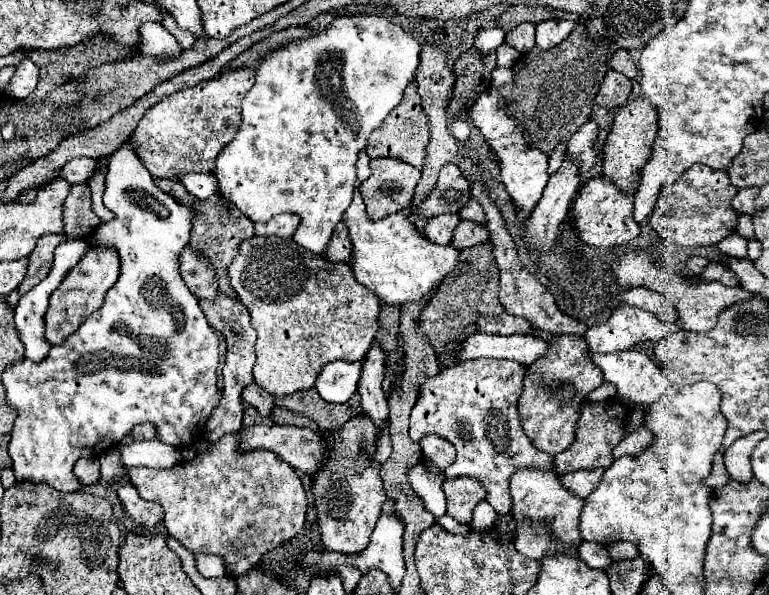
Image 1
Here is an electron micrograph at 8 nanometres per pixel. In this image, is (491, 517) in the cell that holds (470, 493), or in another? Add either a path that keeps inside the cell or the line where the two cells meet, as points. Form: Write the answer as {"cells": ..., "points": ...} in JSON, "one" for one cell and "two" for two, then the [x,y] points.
{"cells":"two","points":[[469,525],[471,523],[472,515],[474,509],[477,507],[477,504],[486,499]]}

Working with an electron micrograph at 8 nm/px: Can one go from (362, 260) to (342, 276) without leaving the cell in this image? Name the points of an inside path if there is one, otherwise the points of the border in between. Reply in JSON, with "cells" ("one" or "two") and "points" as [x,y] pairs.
{"cells":"two","points":[[351,262],[355,278],[364,287],[372,290],[381,302]]}

